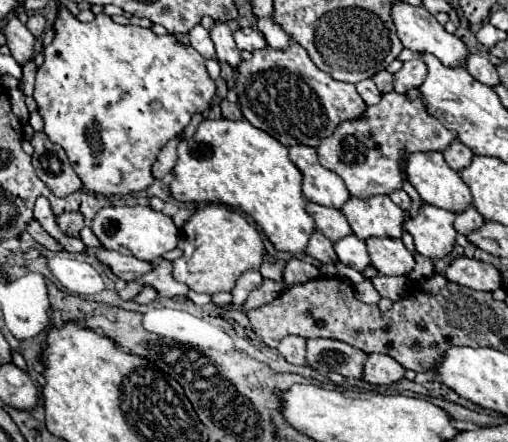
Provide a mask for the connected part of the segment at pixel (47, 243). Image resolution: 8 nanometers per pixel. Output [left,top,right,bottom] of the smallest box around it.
[27,221,63,251]

